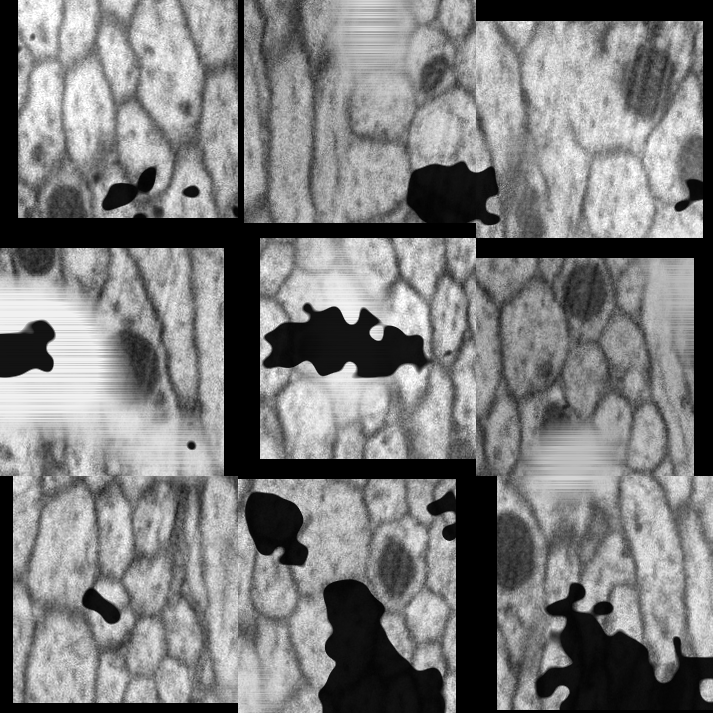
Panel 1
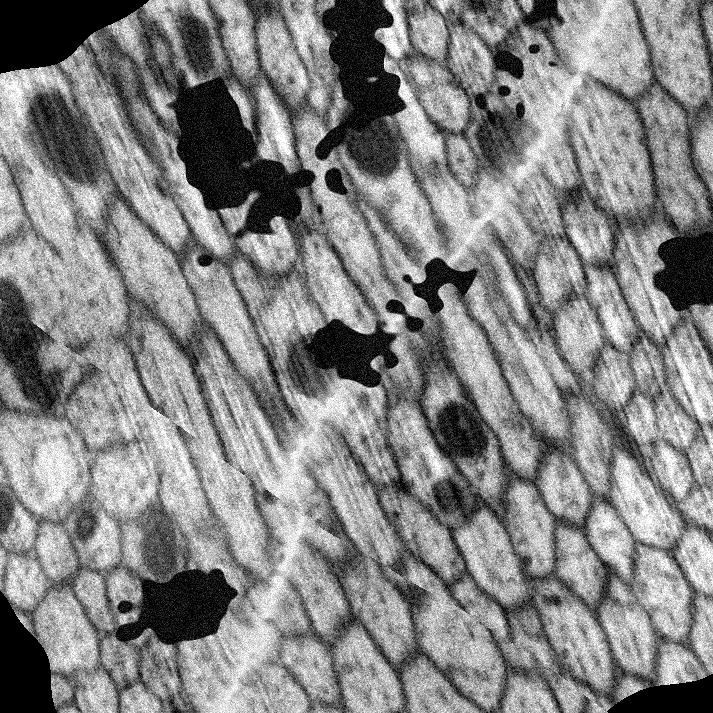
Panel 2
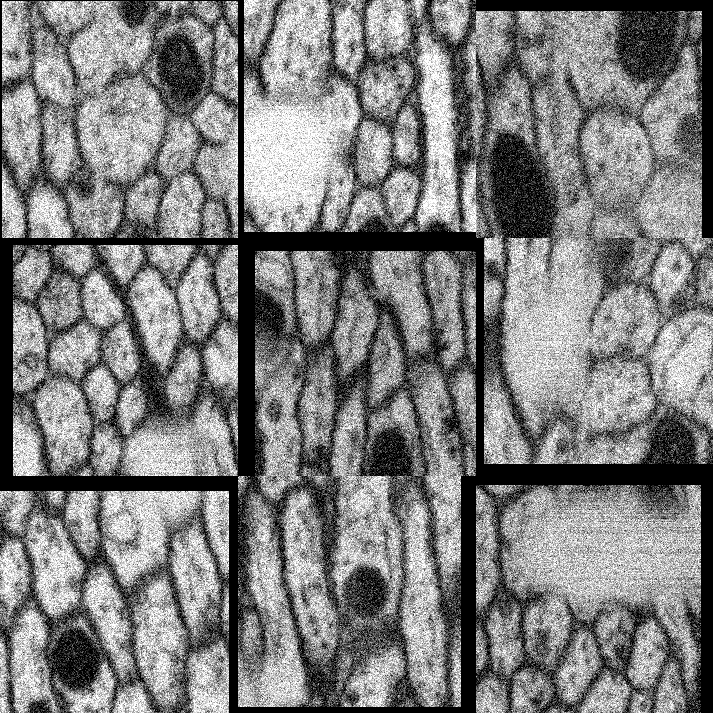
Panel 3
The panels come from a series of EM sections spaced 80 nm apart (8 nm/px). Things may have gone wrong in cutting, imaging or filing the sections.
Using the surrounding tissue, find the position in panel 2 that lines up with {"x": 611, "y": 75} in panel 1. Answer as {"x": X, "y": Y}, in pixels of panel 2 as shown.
{"x": 27, "y": 293}

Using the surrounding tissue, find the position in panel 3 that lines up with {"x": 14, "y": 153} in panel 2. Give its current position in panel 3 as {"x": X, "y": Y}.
{"x": 573, "y": 201}

